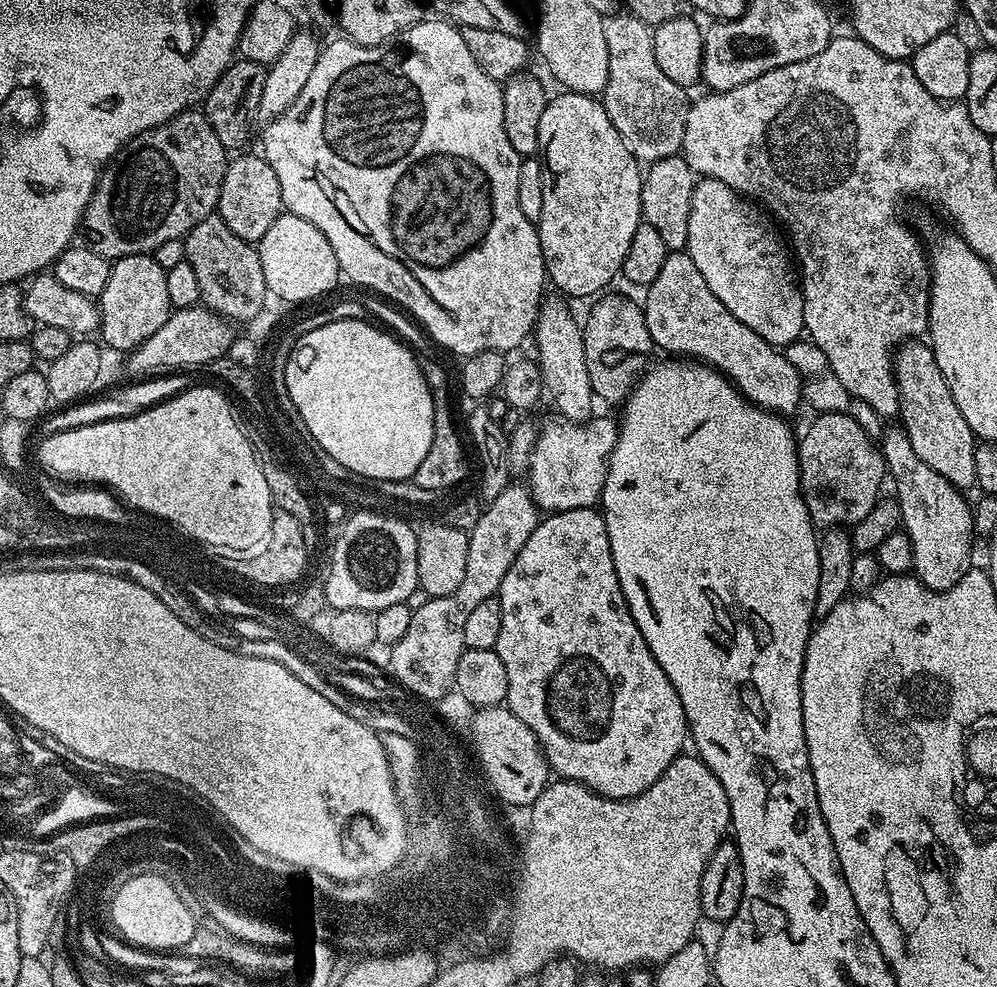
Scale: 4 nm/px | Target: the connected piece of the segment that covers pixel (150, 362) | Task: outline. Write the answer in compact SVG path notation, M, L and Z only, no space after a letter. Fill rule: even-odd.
M177 308L160 329L131 352L127 357L128 368L133 372L133 377L144 378L161 370L188 370L191 364L208 364L227 353L234 335L232 328L229 321L211 308Z

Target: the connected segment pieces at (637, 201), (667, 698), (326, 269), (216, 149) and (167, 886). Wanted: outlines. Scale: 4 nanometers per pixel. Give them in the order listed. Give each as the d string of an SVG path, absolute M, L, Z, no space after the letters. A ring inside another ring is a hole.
M567 90L559 94L561 96L553 95L549 99L538 122L539 155L544 165L542 214L538 231L544 271L547 279L551 283L553 280L565 292L565 297L592 298L603 293L603 288L621 275L626 250L630 250L630 241L634 239L634 230L638 230L642 223L642 164L628 149L622 134L614 130L614 122L610 122L603 103L597 97Z
M579 508L545 515L537 524L534 534L526 538L526 546L518 550L518 558L510 562L510 570L506 570L506 578L502 578L502 586L498 593L502 606L502 634L498 634L495 650L502 658L502 666L506 666L506 682L508 698L506 707L512 711L538 738L544 757L548 759L548 767L557 777L565 780L576 780L594 790L599 796L625 800L642 794L674 762L676 757L685 751L684 740L689 739L688 719L682 710L682 698L678 698L678 690L666 678L662 666L650 654L650 646L646 646L646 638L638 630L634 618L628 609L626 598L622 594L622 586L618 582L618 574L614 570L614 558L610 554L610 538L606 534L606 522L603 511L596 508Z
M280 215L258 242L258 251L269 293L297 306L327 297L331 293L328 291L342 280L338 258L334 258L334 250L330 242L326 242L326 234L322 234L318 226L306 222L306 218Z
M200 110L180 112L165 124L133 136L96 177L96 189L82 221L83 231L88 231L87 243L98 254L115 262L123 256L155 253L162 242L183 240L191 228L202 222L202 218L216 212L229 159L229 149L218 142L214 126L210 126L208 117Z
M146 876L142 880L131 880L128 888L114 898L114 912L110 916L113 929L125 941L138 948L153 950L180 950L198 932L196 920L188 909L186 901L180 897L173 881L166 877Z

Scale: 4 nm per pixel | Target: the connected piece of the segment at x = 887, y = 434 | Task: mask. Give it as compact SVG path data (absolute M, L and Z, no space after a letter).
M885 427L884 437L879 441L884 463L890 480L896 483L894 498L900 504L902 530L914 546L914 575L932 592L948 592L950 586L964 577L973 567L972 527L973 505L961 489L954 487L938 472L919 460L911 448L910 438L901 427Z

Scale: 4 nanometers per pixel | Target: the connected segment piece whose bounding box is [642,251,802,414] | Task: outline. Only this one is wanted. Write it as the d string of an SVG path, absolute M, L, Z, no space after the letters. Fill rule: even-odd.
M669 251L666 262L662 262L662 270L658 273L658 278L654 278L652 284L647 285L647 296L643 302L643 311L653 345L664 352L672 352L673 357L687 358L692 362L707 364L710 368L715 368L721 372L726 379L732 383L744 395L751 404L756 404L760 408L765 408L768 412L777 414L789 414L796 407L802 404L802 375L787 361L785 353L779 348L772 347L750 326L745 326L743 322L738 322L718 298L714 298L714 290L706 286L706 278L702 278L702 273L698 266L694 266L694 258L690 258L687 251Z

